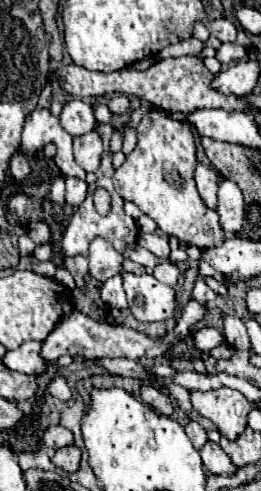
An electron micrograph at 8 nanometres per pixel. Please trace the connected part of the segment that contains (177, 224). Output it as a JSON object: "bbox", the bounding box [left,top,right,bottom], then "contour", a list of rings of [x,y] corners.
{"bbox":[113,111,225,249],"contour":[[[151,111],[137,125],[137,147],[125,155],[125,163],[115,169],[113,185],[123,199],[133,201],[149,215],[163,233],[177,237],[187,245],[207,249],[221,245],[225,237],[217,211],[207,209],[197,193],[193,179],[197,165],[195,153],[195,137],[189,123],[173,121],[165,113]]]}

